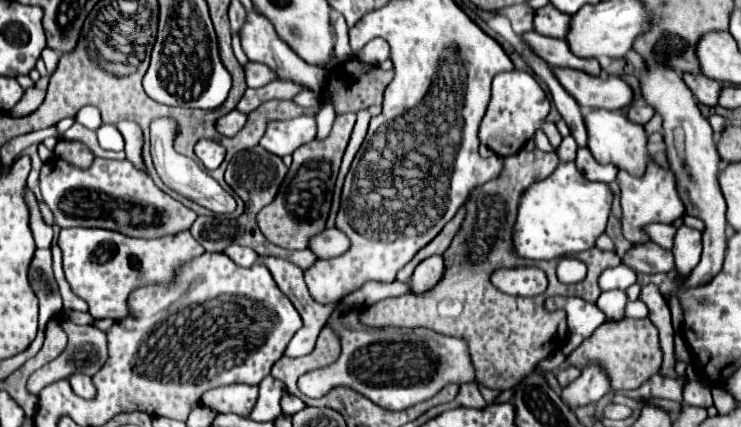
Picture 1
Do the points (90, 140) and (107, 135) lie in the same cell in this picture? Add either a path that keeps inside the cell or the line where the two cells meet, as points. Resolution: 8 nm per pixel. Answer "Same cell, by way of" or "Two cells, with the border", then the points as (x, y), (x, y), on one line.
Two cells, with the border (95, 131), (95, 133), (97, 134), (99, 145), (104, 150), (124, 151)

